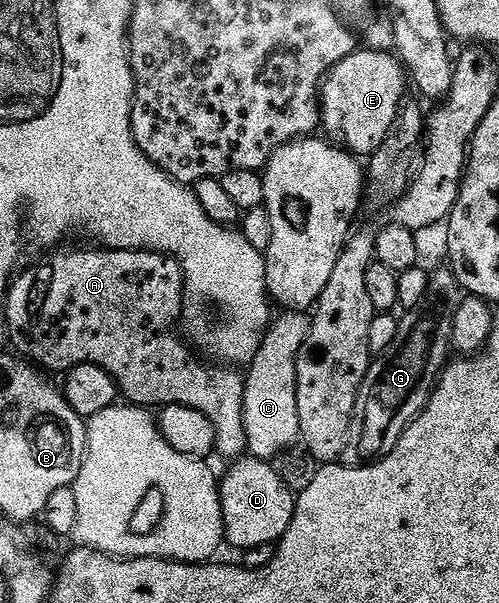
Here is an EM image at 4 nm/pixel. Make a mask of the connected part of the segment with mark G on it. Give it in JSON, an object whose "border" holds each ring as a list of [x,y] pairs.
{"border":[[[435,269],[431,273],[426,296],[416,309],[401,315],[392,348],[371,361],[362,390],[358,393],[360,429],[356,434],[356,446],[358,442],[358,454],[362,460],[384,458],[398,447],[404,432],[416,420],[418,413],[426,409],[434,387],[448,365],[452,354],[452,322],[464,291],[453,270]]]}

